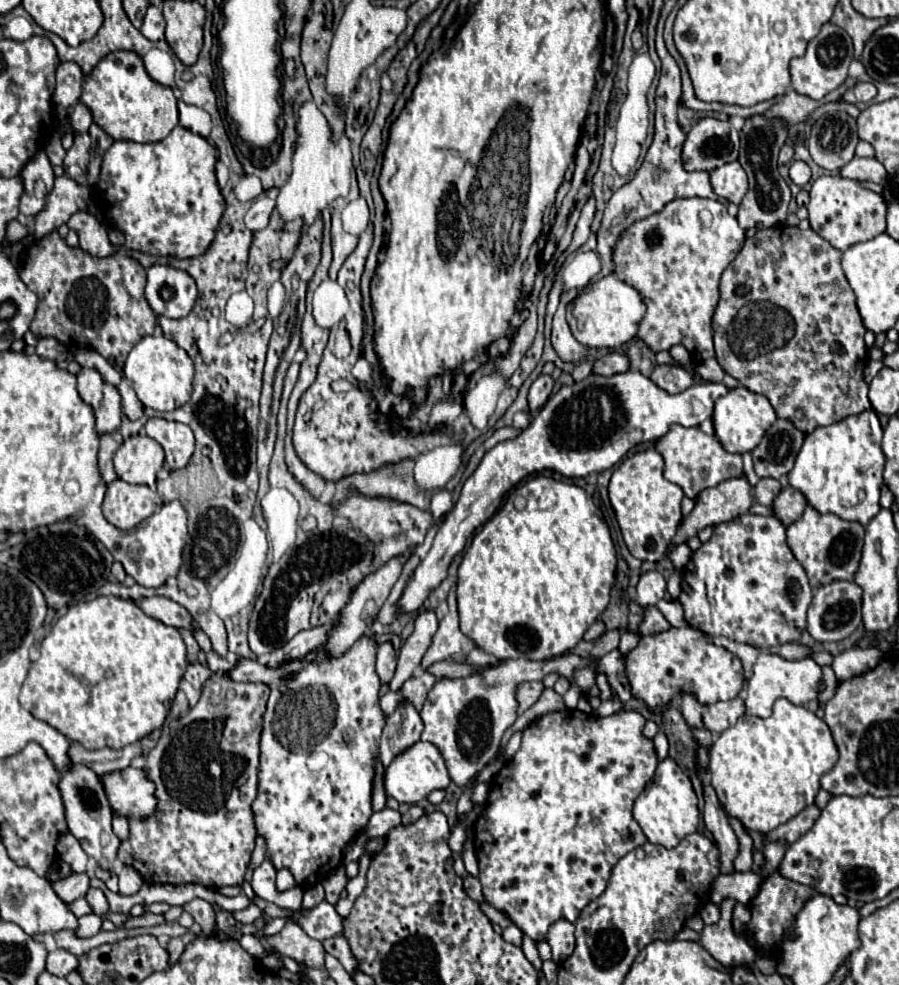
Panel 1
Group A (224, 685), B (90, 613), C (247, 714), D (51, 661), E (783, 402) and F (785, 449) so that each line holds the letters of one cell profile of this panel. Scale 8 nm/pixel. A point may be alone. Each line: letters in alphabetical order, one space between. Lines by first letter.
A C
B D
E
F

